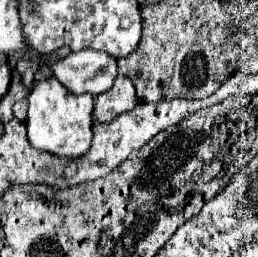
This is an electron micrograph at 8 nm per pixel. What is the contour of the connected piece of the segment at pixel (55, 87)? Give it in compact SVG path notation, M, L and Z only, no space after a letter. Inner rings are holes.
M49 77L41 83L35 83L35 87L29 93L29 113L27 113L27 135L29 143L39 149L47 151L51 155L75 159L87 153L91 139L93 139L93 95L71 93L65 85L55 81L55 77Z

